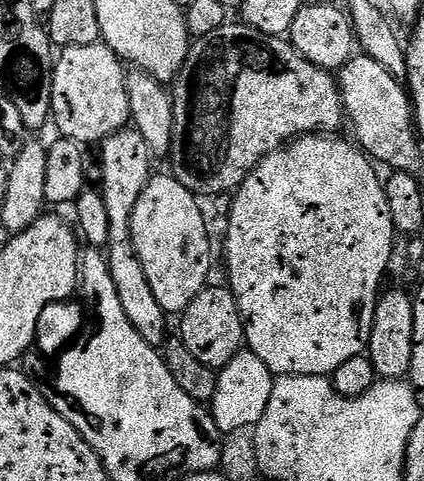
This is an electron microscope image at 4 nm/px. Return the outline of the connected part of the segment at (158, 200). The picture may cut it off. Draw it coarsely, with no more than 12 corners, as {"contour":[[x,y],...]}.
{"contour":[[153,174],[132,240],[165,313],[184,312],[212,271],[193,188]]}

